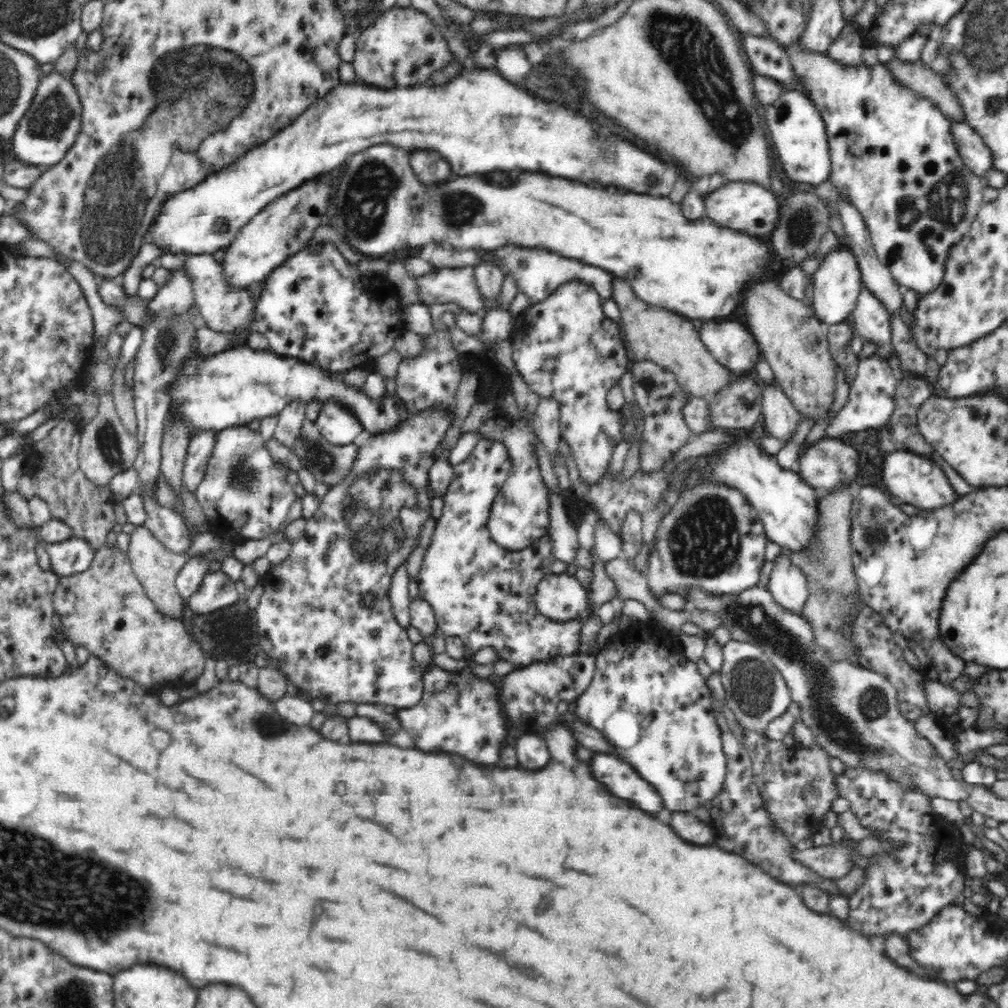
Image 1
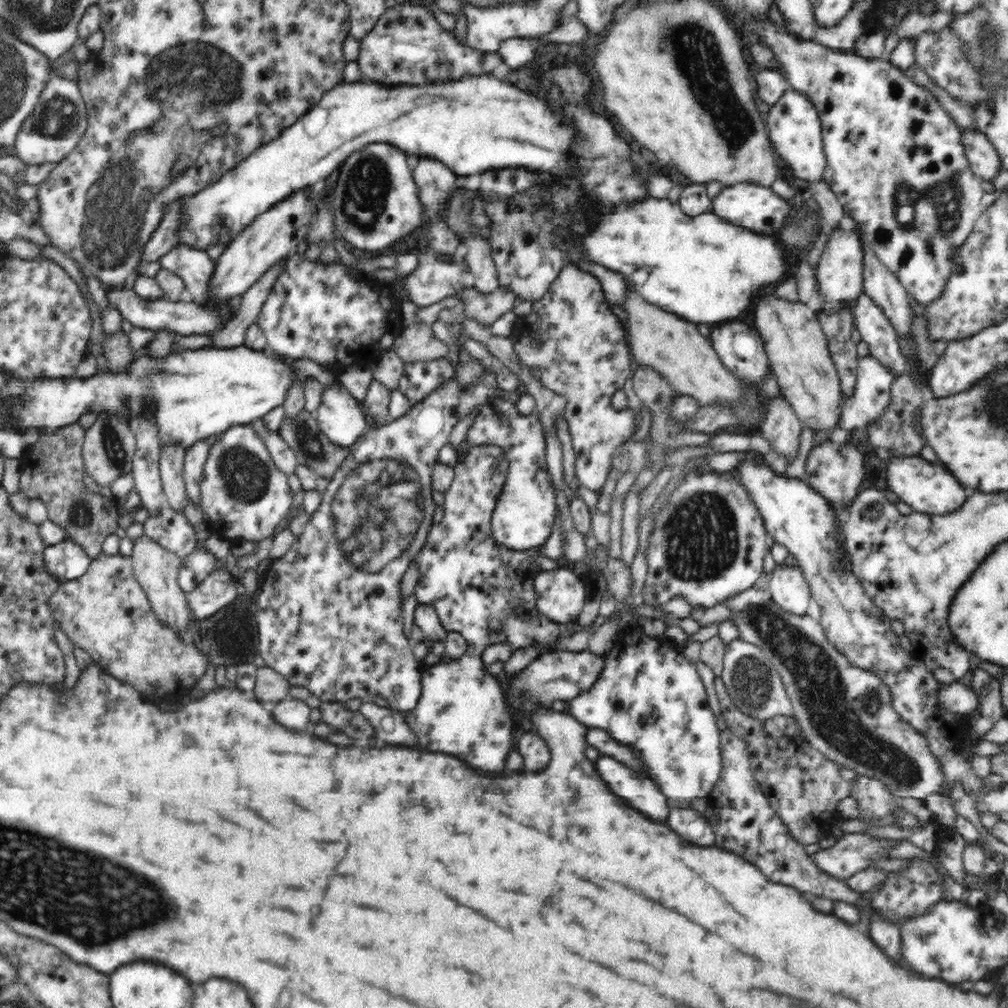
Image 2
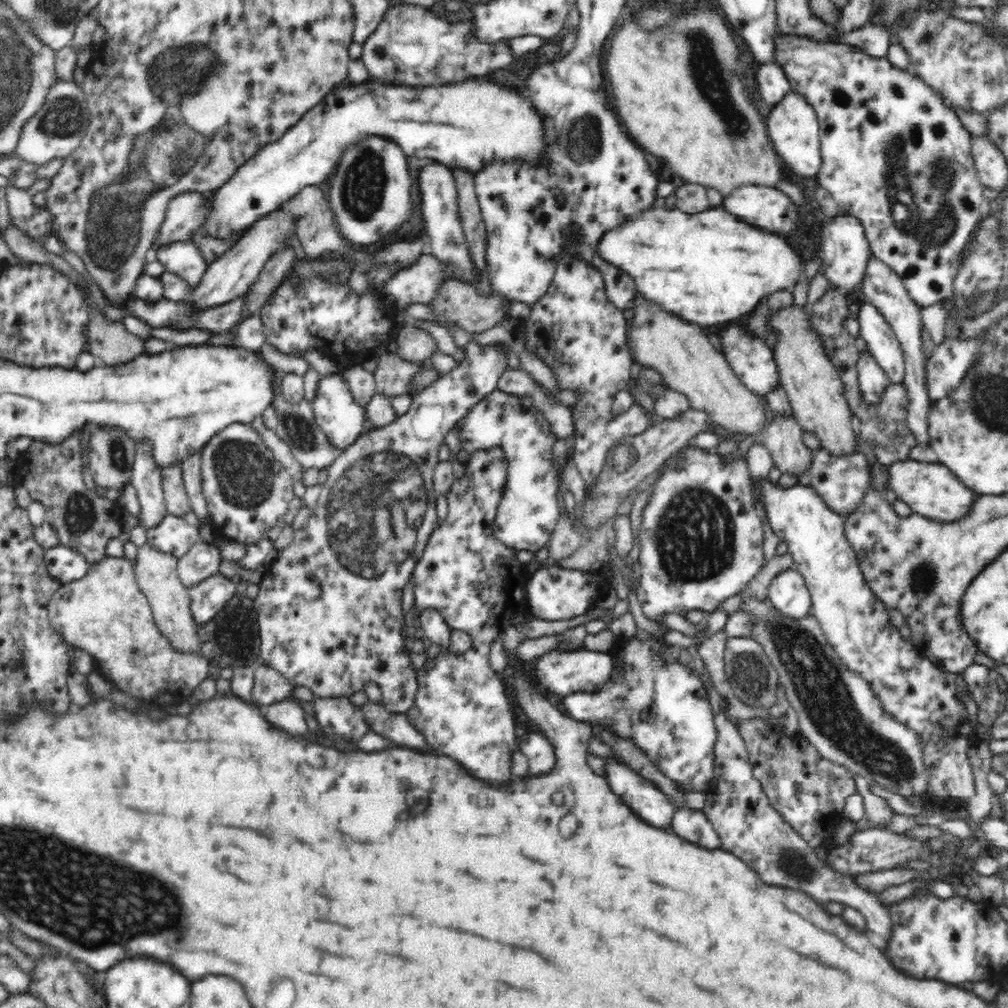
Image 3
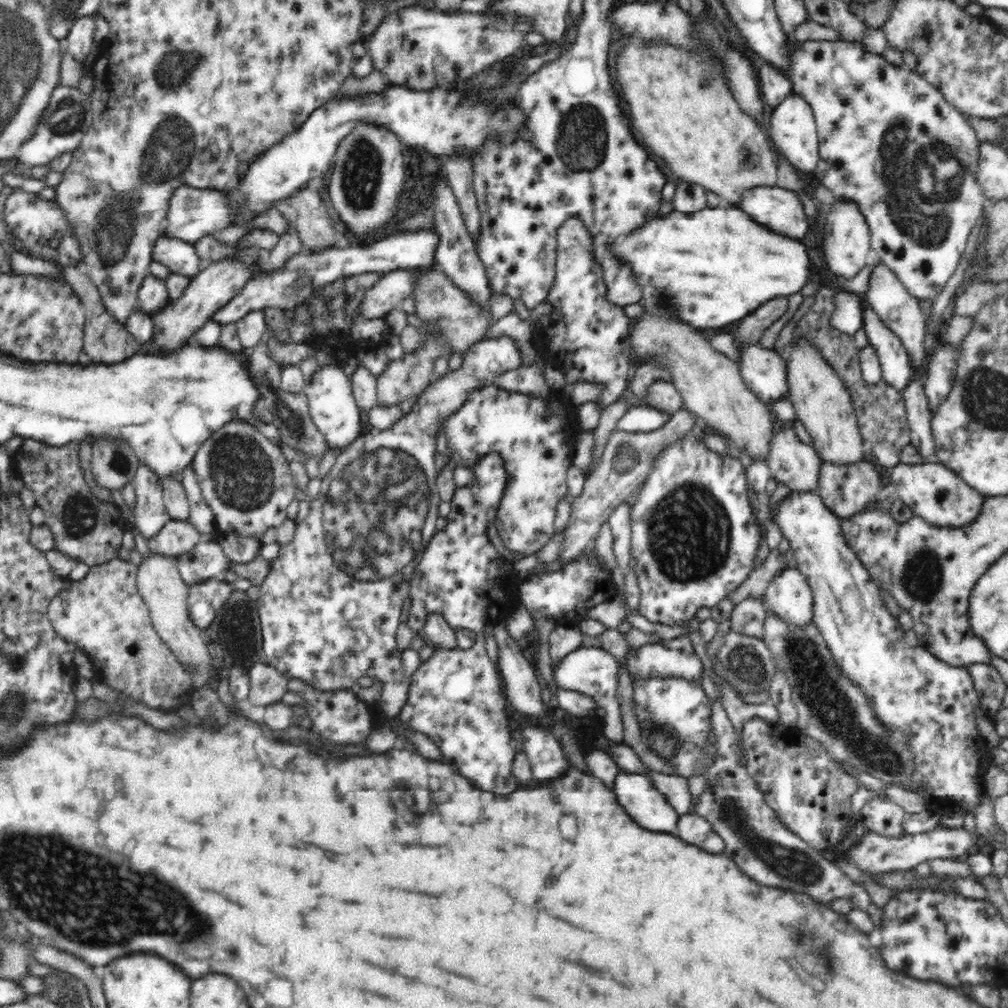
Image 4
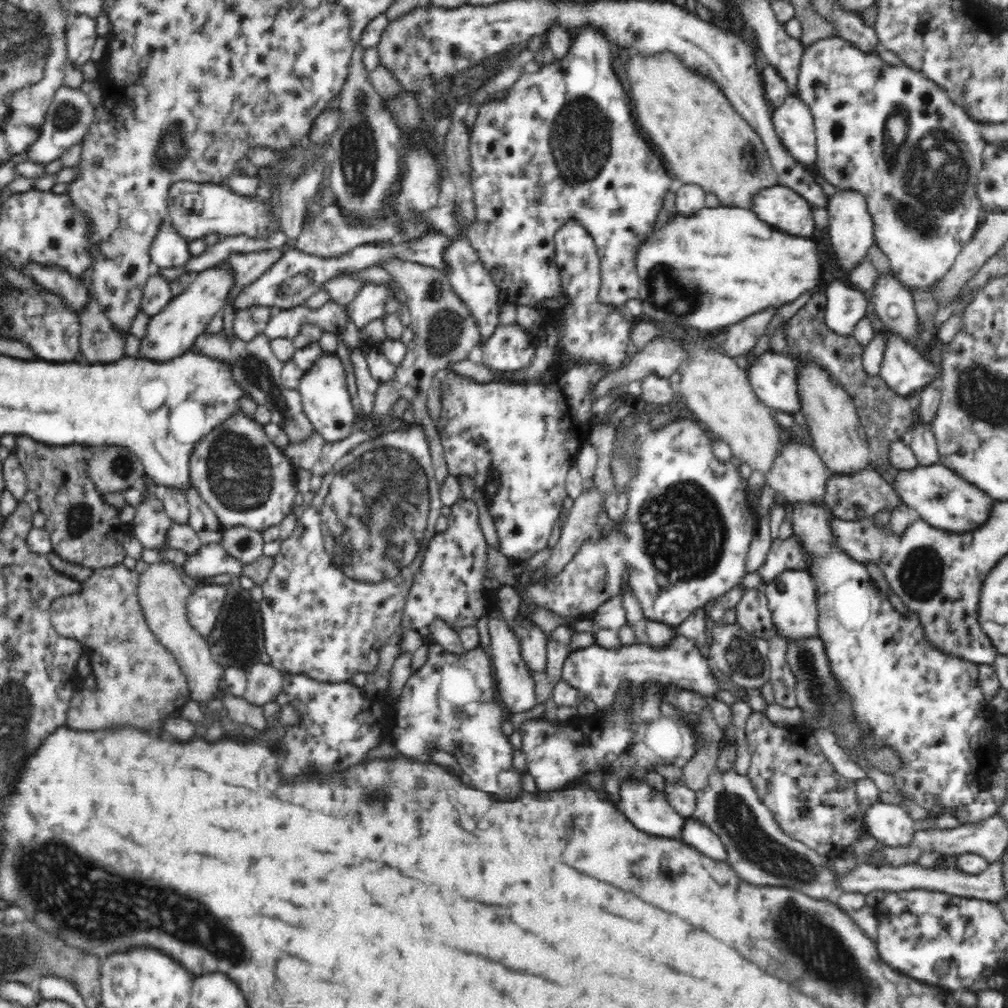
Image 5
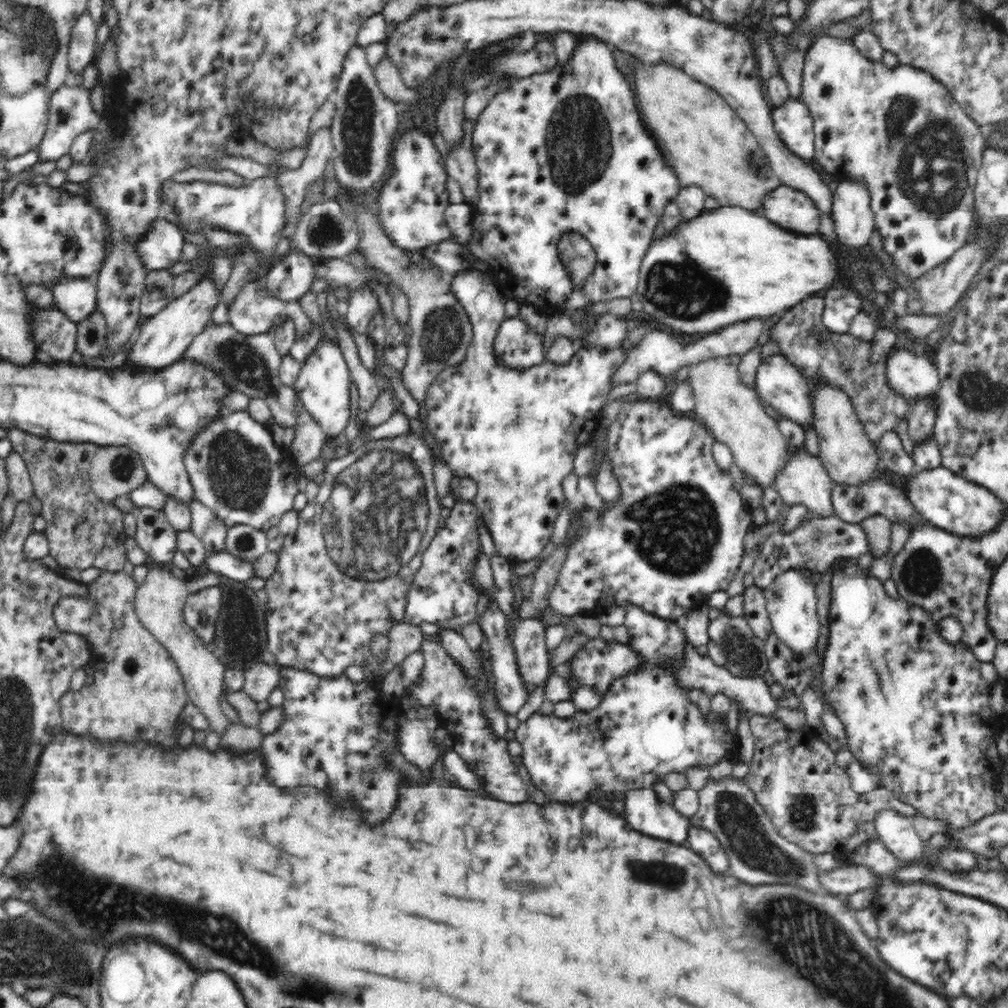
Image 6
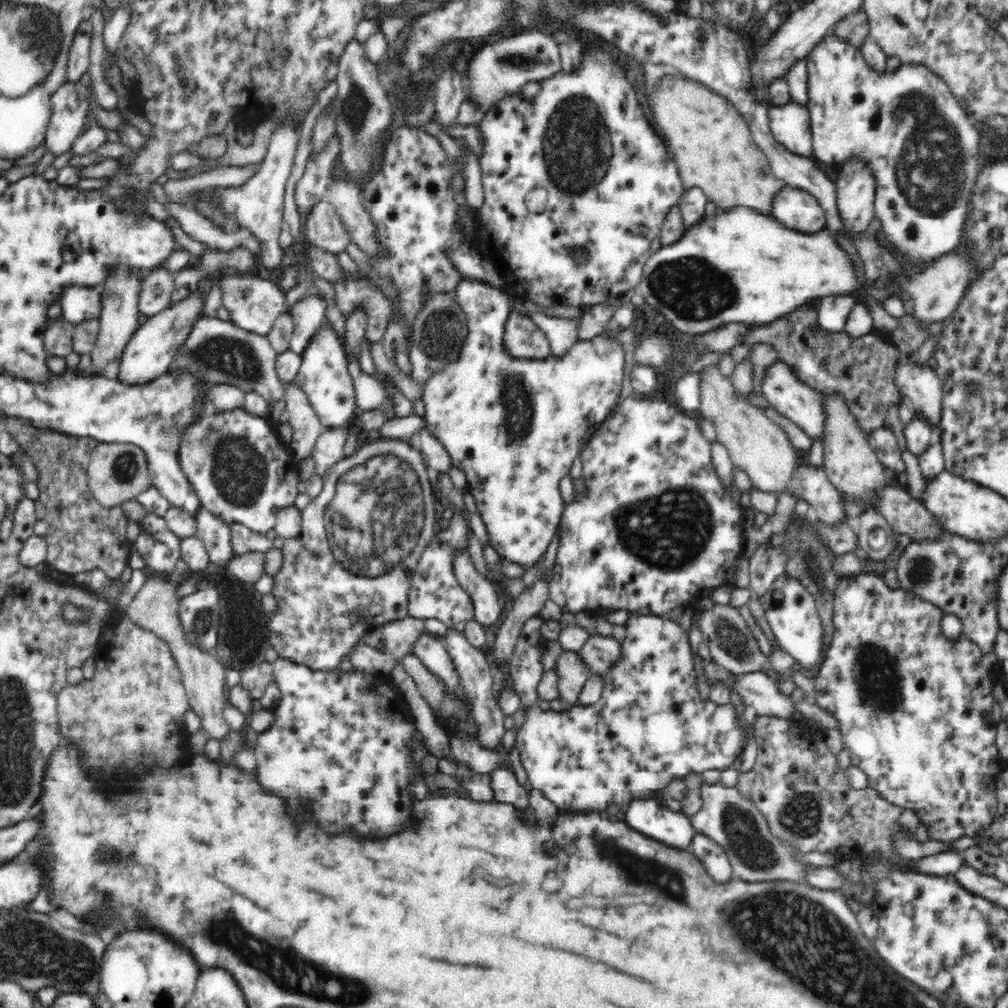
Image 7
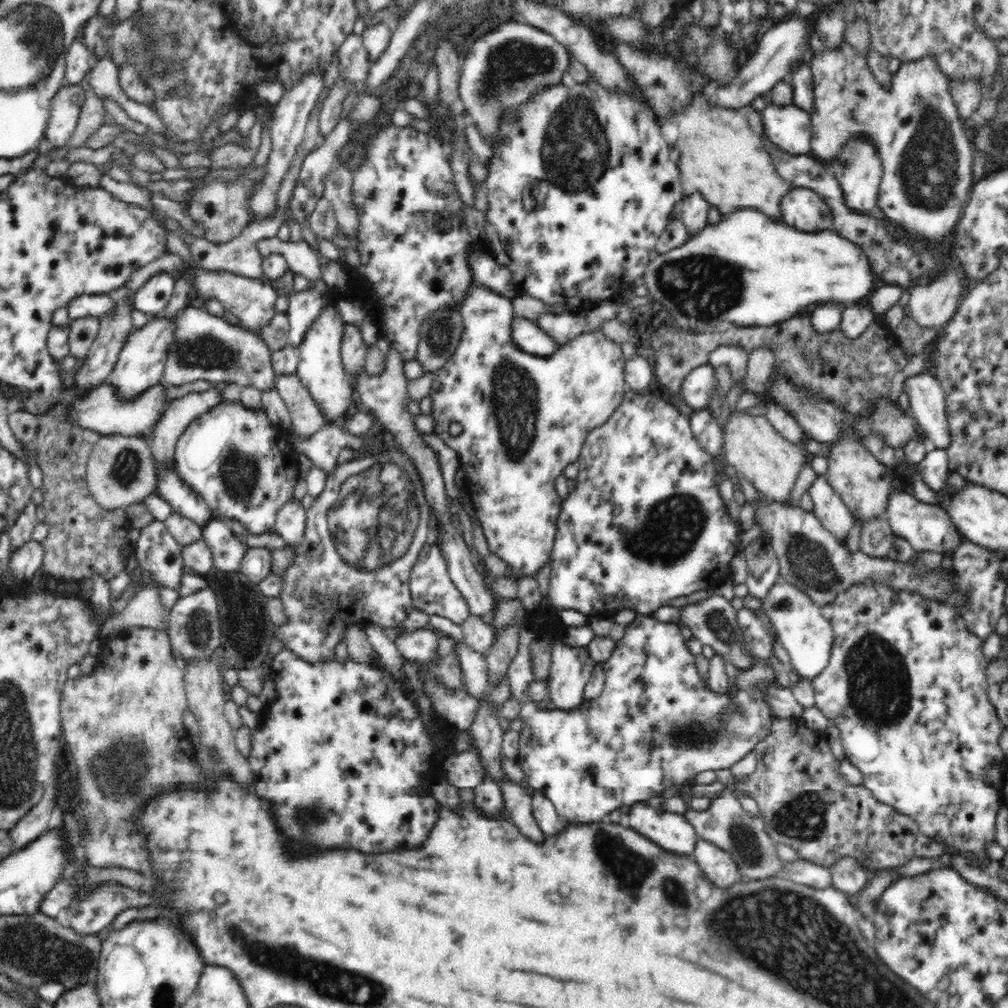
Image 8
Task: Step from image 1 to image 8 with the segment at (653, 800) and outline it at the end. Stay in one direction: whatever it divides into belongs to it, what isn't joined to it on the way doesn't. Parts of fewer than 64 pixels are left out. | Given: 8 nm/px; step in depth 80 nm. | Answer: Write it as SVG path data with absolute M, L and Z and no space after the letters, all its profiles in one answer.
M647 802L633 804L628 820L636 832L675 855L692 856L699 839L683 815L660 810Z

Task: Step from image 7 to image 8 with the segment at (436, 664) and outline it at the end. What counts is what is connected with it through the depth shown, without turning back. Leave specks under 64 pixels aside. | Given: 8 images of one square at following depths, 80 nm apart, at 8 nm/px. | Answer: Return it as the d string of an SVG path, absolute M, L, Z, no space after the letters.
M400 624L393 629L393 637L393 642L405 659L429 664L438 660L439 638L432 629L405 630Z

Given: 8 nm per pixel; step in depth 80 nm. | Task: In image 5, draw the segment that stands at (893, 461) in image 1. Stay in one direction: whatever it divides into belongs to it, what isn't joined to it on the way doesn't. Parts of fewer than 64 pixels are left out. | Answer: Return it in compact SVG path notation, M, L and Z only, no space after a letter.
M940 462L932 466L918 465L912 470L896 472L896 484L894 484L900 498L913 512L914 517L919 517L929 526L944 531L973 531L990 520L992 508L996 501L988 497L987 493L969 484L957 472L942 465Z

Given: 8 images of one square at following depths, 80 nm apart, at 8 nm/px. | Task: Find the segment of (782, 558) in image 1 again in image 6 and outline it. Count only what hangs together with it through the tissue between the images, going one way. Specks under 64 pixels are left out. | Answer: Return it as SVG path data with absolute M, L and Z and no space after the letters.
M791 569L780 574L770 586L762 590L773 634L784 642L797 658L814 653L820 636L814 587L803 578L800 572Z

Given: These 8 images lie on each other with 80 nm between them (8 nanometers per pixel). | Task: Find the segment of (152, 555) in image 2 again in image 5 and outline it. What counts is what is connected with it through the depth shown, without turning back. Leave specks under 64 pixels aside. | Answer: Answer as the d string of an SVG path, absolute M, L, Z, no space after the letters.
M152 564L148 570L144 570L139 575L139 585L137 586L138 601L144 613L148 628L154 633L161 644L170 651L180 670L186 678L189 698L196 701L202 708L216 697L214 695L219 690L225 668L217 662L208 647L208 642L204 636L191 625L186 614L187 598L191 595L188 588L182 582L182 572L170 564Z

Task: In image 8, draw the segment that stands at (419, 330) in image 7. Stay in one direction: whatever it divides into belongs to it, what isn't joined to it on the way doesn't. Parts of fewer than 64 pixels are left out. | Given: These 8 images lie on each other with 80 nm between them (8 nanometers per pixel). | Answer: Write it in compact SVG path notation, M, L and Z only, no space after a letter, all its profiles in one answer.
M458 309L434 311L421 324L417 360L423 372L441 369L451 358L460 342L464 325Z

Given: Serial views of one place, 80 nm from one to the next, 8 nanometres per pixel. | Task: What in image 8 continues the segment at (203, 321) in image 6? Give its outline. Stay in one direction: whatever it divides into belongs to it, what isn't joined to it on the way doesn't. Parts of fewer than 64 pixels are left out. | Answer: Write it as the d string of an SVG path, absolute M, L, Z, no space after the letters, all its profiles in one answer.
M160 318L160 320L148 320L146 325L138 329L138 332L134 330L129 334L110 374L110 382L118 391L120 399L136 399L149 387L161 381L164 364L167 360L167 351L174 341L175 330L176 326L168 318Z

